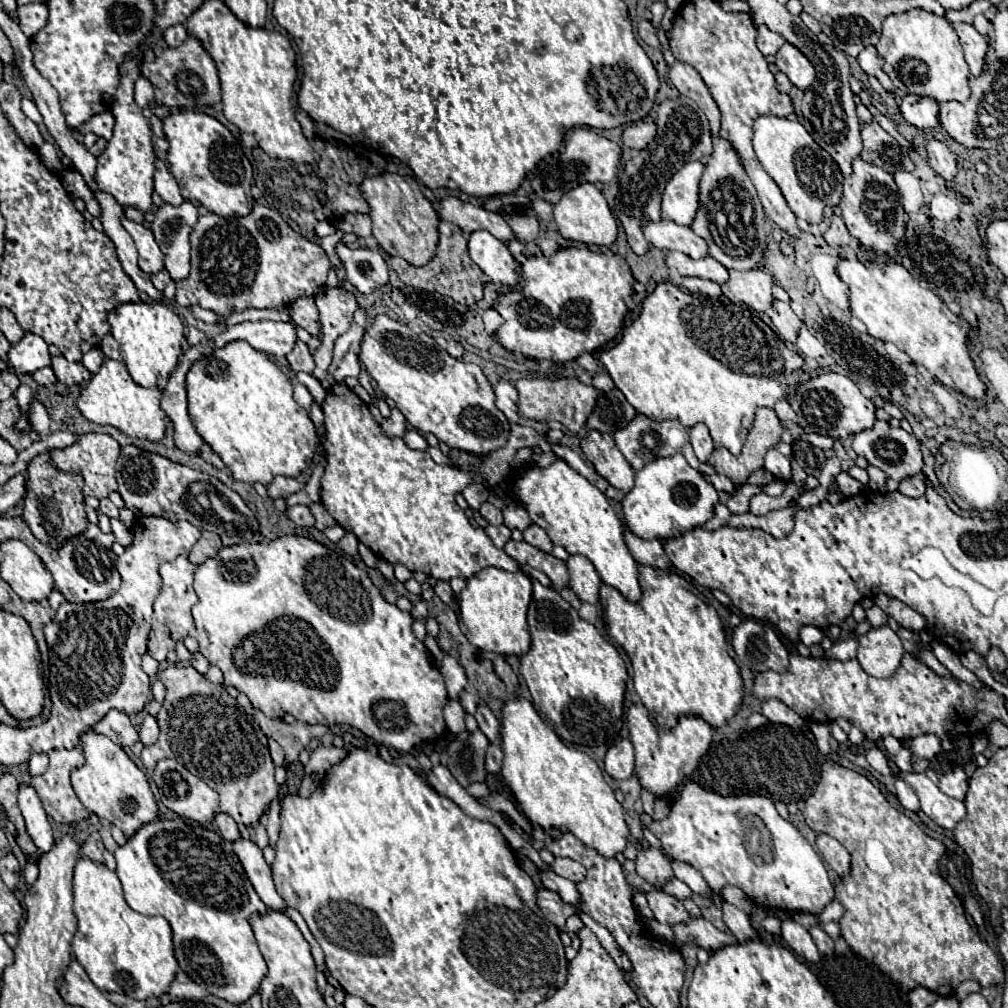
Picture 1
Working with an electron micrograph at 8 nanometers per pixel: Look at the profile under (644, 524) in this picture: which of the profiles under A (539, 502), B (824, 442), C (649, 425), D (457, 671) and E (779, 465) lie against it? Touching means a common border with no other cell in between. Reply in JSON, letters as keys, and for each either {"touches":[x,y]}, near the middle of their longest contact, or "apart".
{"A":{"touches":[621,519]},"B":"apart","C":{"touches":[671,456]},"D":"apart","E":"apart"}

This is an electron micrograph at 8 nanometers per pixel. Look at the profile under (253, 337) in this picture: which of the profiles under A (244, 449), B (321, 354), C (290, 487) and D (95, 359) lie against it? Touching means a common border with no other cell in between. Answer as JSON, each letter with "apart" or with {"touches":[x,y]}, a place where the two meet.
{"A":{"touches":[248,344]},"B":"apart","C":"apart","D":"apart"}

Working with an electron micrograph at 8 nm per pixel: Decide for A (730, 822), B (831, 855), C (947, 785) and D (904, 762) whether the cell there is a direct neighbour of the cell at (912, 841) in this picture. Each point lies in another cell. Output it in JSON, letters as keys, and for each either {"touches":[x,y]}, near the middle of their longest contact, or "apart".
{"A":{"touches":[833,890]},"B":{"touches":[842,846]},"C":"apart","D":"apart"}

